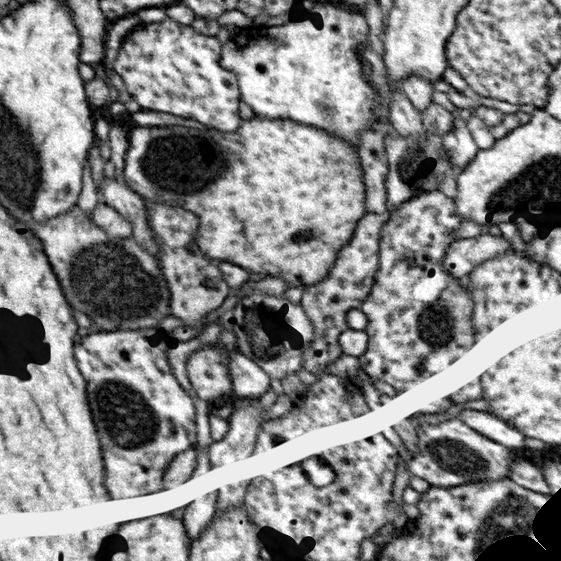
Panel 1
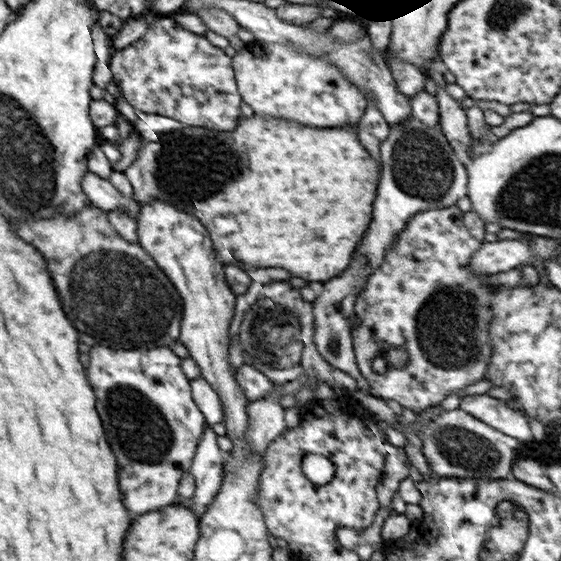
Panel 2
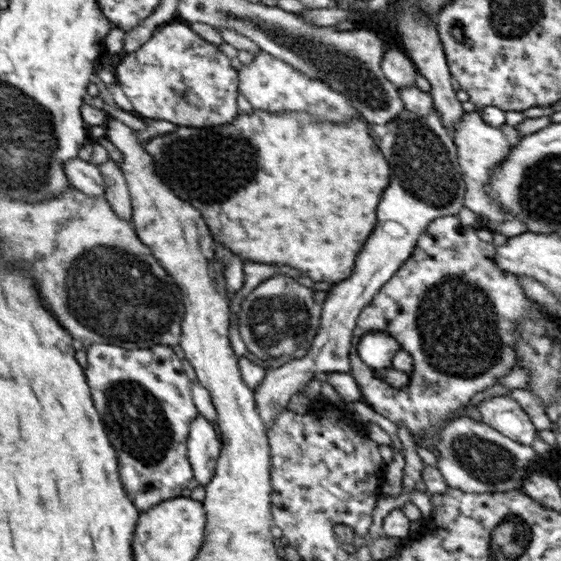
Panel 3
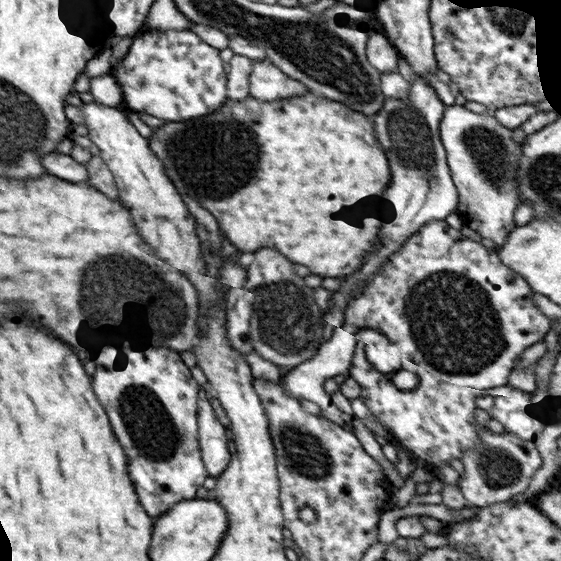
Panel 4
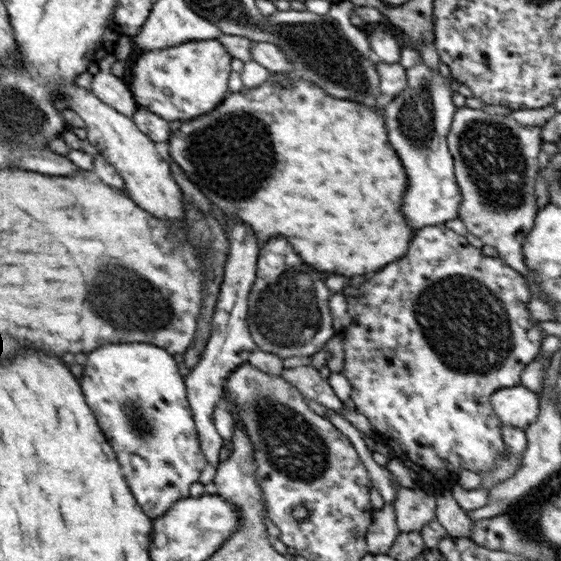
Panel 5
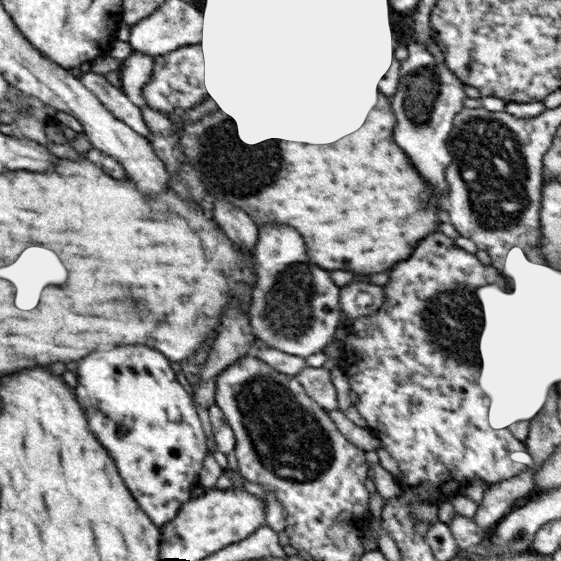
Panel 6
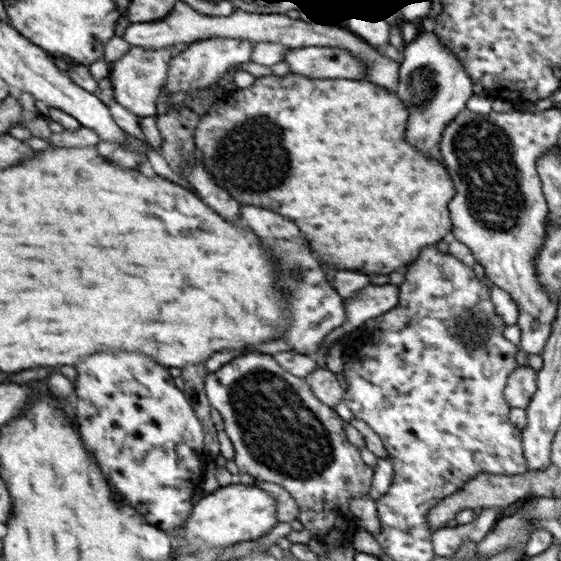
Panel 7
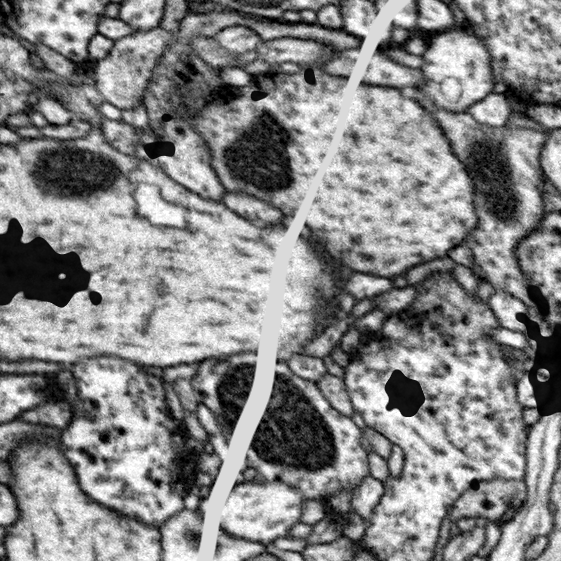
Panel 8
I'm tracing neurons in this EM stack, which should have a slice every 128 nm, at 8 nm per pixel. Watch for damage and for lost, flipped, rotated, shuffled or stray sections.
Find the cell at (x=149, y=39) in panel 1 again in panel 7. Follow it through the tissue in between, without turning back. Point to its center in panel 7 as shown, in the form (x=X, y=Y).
(x=200, y=65)

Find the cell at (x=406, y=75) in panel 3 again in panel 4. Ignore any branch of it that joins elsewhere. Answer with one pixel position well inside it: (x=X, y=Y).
(x=380, y=51)

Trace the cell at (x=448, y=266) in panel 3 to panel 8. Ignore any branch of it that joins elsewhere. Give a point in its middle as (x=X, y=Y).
(x=441, y=391)

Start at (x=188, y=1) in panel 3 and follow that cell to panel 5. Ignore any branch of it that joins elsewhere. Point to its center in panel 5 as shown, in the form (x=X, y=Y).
(x=328, y=50)

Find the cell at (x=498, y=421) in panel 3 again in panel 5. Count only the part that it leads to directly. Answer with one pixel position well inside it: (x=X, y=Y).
(x=518, y=407)

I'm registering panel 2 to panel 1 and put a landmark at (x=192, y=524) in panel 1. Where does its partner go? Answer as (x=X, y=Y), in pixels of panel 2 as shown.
(x=192, y=522)

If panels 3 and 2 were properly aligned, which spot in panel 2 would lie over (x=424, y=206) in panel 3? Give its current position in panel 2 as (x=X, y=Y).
(x=421, y=201)

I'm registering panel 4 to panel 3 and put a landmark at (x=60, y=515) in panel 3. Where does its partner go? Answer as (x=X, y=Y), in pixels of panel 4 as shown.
(x=68, y=518)

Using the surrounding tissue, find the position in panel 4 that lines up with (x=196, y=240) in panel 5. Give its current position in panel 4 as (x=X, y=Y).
(x=188, y=237)

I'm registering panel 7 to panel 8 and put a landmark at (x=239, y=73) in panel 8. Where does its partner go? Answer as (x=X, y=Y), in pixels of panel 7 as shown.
(x=246, y=76)

